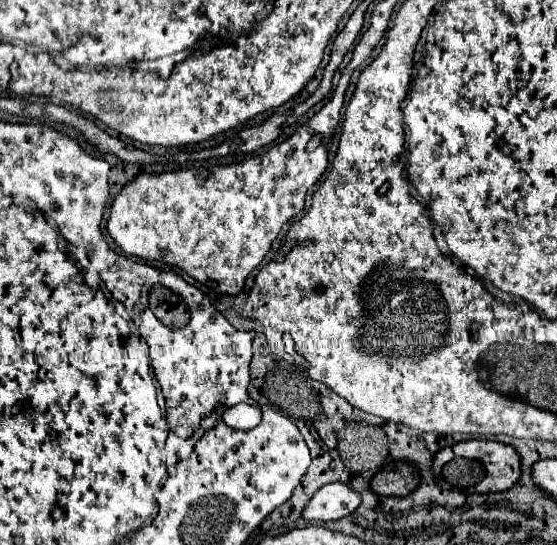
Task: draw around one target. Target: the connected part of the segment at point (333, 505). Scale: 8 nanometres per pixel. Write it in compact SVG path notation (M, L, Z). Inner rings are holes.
M334 482L320 488L304 508L304 518L310 522L330 522L352 514L362 498L348 484Z

